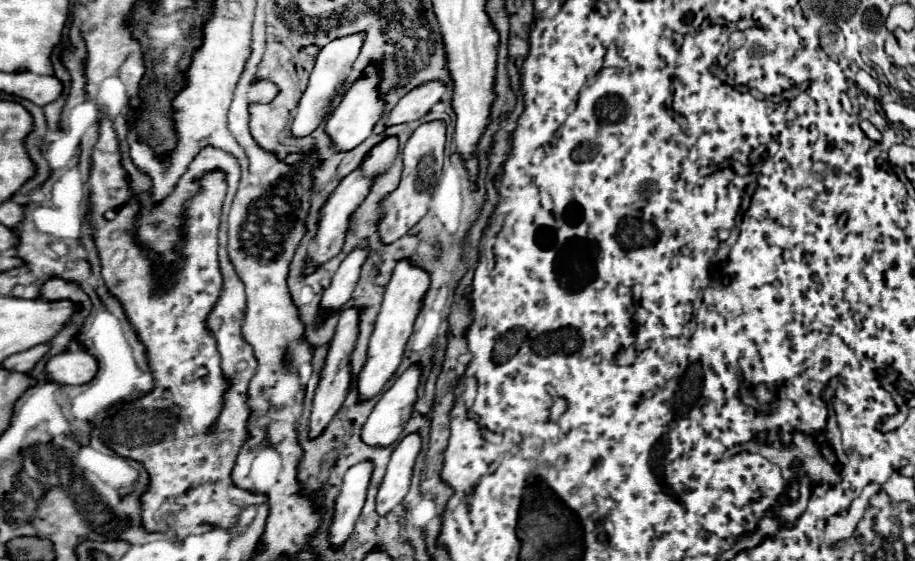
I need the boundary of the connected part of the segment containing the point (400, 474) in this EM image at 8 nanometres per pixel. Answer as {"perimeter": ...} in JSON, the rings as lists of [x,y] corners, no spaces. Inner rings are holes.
{"perimeter":[[[417,432],[407,434],[393,450],[383,484],[379,486],[379,492],[377,492],[377,512],[379,514],[391,512],[395,506],[401,504],[401,500],[409,492],[413,466],[419,456],[419,450],[421,450],[421,436]]]}

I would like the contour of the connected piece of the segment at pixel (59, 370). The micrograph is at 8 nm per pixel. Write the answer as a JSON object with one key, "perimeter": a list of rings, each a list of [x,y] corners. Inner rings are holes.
{"perimeter":[[[65,352],[47,362],[47,372],[59,384],[89,384],[97,374],[97,358],[89,352]]]}

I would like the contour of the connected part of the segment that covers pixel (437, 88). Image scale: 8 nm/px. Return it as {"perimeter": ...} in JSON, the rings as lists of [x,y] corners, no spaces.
{"perimeter":[[[429,80],[413,90],[409,90],[397,102],[397,106],[391,110],[387,124],[413,122],[413,120],[423,118],[437,100],[445,98],[445,92],[447,92],[447,86],[441,80]]]}

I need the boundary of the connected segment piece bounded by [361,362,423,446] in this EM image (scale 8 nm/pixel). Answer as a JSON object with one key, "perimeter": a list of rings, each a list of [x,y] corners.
{"perimeter":[[[419,362],[411,364],[403,374],[397,376],[393,386],[381,396],[361,432],[367,444],[389,446],[399,438],[405,422],[411,418],[421,374],[423,366]]]}

